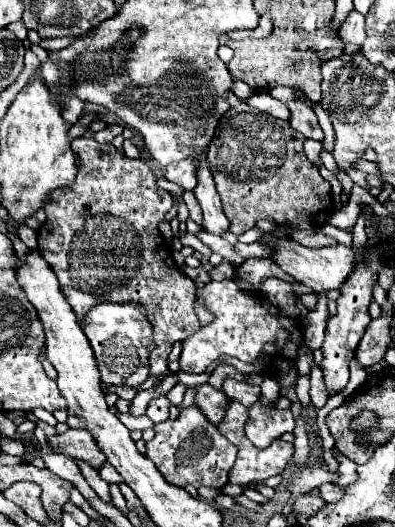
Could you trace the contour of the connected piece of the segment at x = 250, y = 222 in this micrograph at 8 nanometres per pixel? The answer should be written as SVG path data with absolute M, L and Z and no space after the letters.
M227 94L225 100L229 102L231 108L219 120L211 146L207 148L207 162L209 168L213 170L215 186L221 196L225 216L231 222L231 232L239 236L245 230L253 228L261 218L275 220L279 226L285 224L299 226L301 230L323 226L333 208L331 184L307 160L303 150L303 142L305 142L303 134L295 134L295 130L291 130L291 126L287 126L285 120L277 120L259 110L251 110L251 106L247 106L235 94Z

